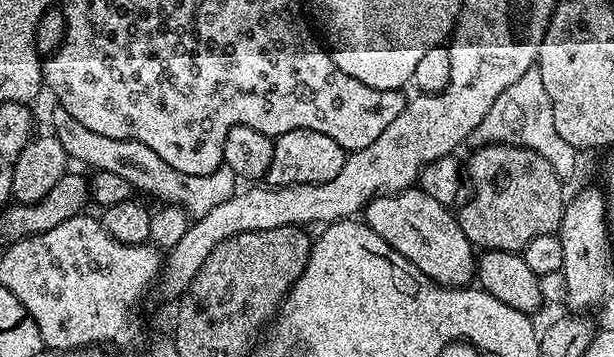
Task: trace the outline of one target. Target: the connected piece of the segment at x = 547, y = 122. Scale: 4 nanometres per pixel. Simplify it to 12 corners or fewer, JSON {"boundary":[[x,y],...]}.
{"boundary":[[536,67],[495,99],[477,147],[529,148],[569,181],[578,148],[556,132]]}

